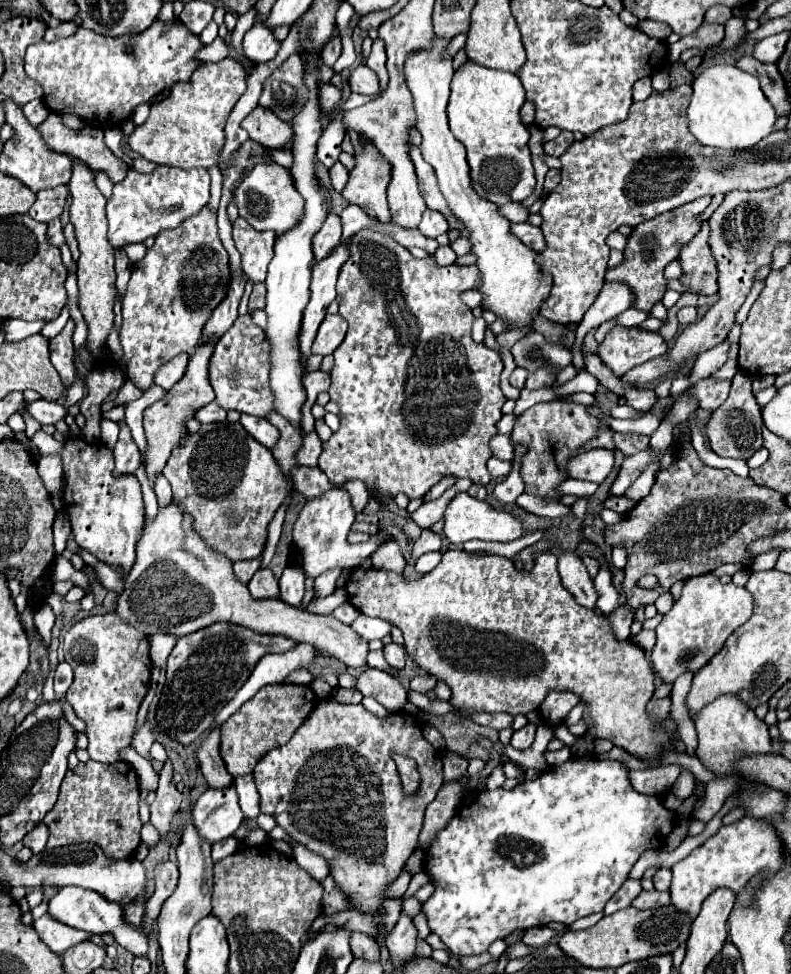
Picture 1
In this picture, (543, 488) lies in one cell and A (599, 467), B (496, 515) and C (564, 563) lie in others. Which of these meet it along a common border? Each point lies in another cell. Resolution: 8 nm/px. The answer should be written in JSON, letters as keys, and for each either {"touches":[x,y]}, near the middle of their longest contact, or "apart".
{"A":{"touches":[568,463]},"B":"apart","C":"apart"}

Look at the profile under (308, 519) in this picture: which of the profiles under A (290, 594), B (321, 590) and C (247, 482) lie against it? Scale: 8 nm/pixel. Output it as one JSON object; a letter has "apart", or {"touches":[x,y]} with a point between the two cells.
{"A":{"touches":[303,570]},"B":{"touches":[325,571]},"C":"apart"}

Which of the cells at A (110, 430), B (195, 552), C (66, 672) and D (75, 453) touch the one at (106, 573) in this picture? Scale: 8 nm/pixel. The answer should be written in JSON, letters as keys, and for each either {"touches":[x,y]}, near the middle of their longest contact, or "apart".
{"A":"apart","B":{"touches":[124,587]},"C":"apart","D":{"touches":[95,557]}}

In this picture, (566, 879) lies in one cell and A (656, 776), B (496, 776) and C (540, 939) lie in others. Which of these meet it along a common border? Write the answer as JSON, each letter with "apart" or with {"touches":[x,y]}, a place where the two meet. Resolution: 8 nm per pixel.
{"A":{"touches":[637,789]},"B":{"touches":[495,788]},"C":{"touches":[534,926]}}

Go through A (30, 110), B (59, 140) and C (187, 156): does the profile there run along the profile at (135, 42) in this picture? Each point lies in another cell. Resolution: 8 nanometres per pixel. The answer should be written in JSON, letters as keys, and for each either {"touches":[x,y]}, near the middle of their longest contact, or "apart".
{"A":{"touches":[46,104]},"B":{"touches":[95,126]},"C":{"touches":[185,81]}}

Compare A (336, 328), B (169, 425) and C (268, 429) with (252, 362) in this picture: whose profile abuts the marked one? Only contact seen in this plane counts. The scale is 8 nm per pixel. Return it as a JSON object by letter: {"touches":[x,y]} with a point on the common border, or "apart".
{"A":"apart","B":{"touches":[208,371]},"C":{"touches":[253,415]}}

